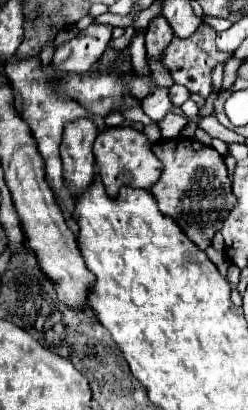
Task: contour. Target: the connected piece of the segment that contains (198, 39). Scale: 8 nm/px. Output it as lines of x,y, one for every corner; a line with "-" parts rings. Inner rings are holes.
202,24
192,36
188,38
172,38
172,42
166,46
164,54
162,54
162,62
164,66
170,70
170,76
174,78
176,84
182,84
186,86
190,92
196,92
200,96
208,96
210,90
212,90
212,82
210,82
210,72
212,68
218,64
218,62
228,62
230,60
230,54
224,54
220,50
216,50
216,44
214,44
214,38
216,38
216,32
208,26
208,24

